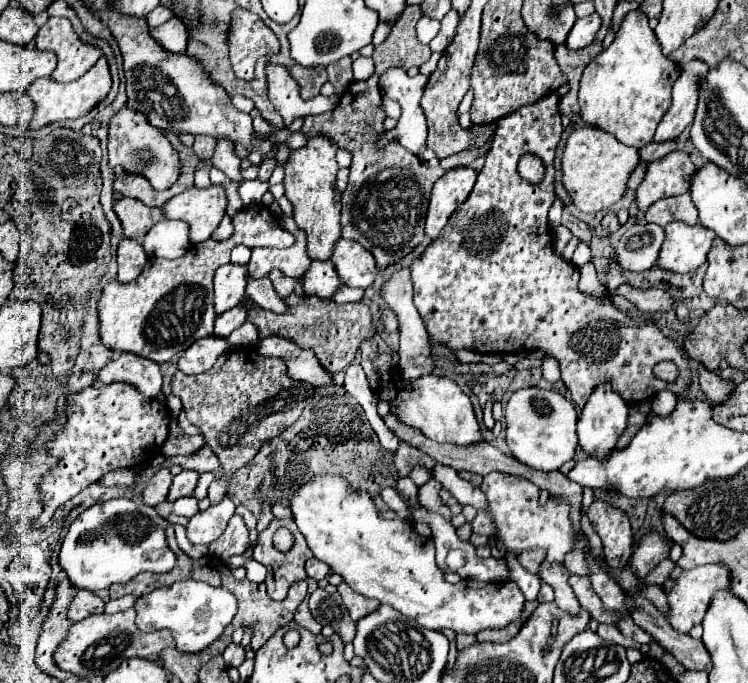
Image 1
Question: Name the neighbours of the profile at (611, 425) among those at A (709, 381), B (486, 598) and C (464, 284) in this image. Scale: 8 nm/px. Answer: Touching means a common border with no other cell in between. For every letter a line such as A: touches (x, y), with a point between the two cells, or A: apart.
A: apart
B: apart
C: touches (613, 390)

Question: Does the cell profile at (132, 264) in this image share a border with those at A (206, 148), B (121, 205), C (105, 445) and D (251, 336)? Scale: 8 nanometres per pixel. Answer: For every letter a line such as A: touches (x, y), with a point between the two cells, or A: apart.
A: apart
B: touches (132, 238)
C: apart
D: apart

